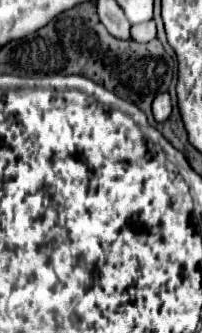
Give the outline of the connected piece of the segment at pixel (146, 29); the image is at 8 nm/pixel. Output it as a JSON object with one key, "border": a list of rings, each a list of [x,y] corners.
{"border":[[[149,20],[149,22],[143,22],[143,24],[135,24],[131,28],[131,36],[133,36],[135,42],[149,42],[149,40],[153,40],[157,36],[155,22]]]}

